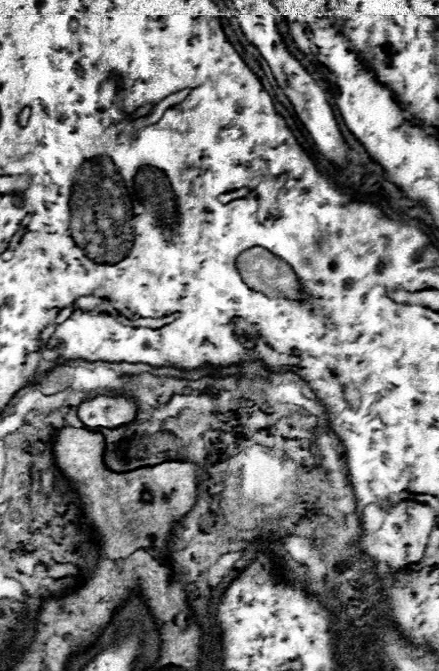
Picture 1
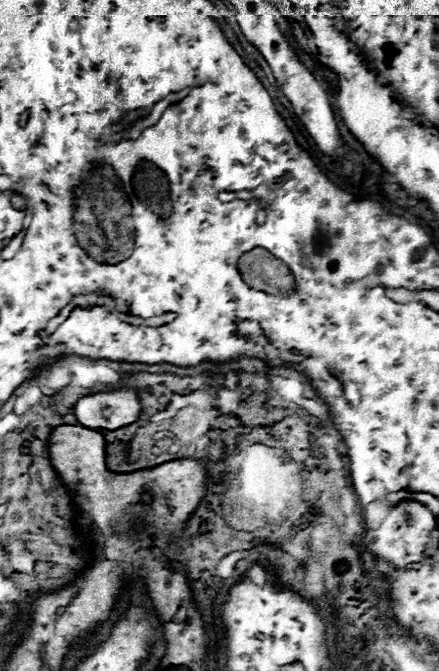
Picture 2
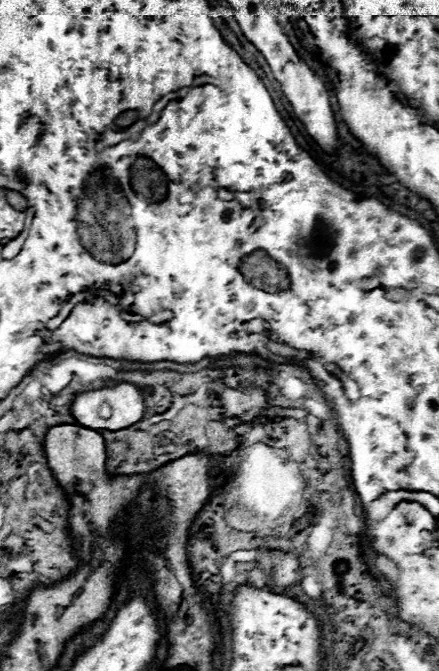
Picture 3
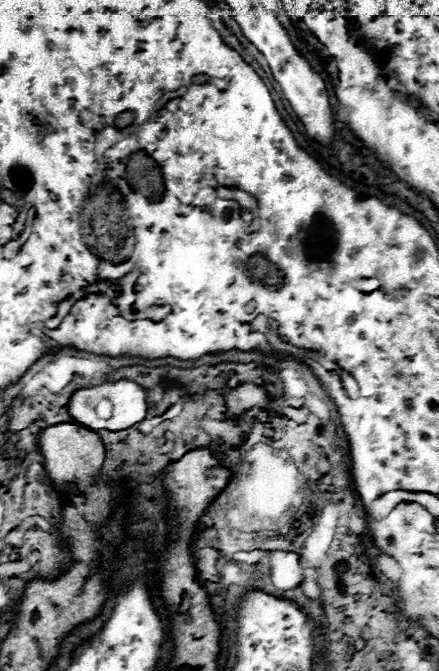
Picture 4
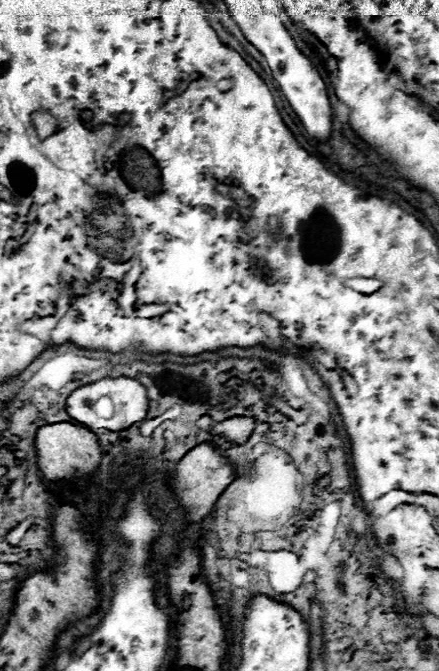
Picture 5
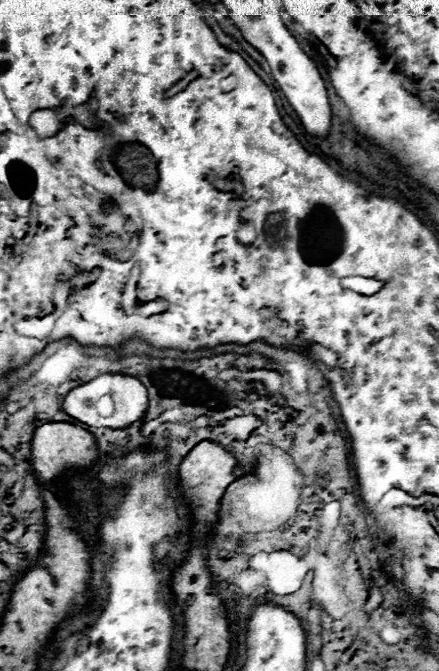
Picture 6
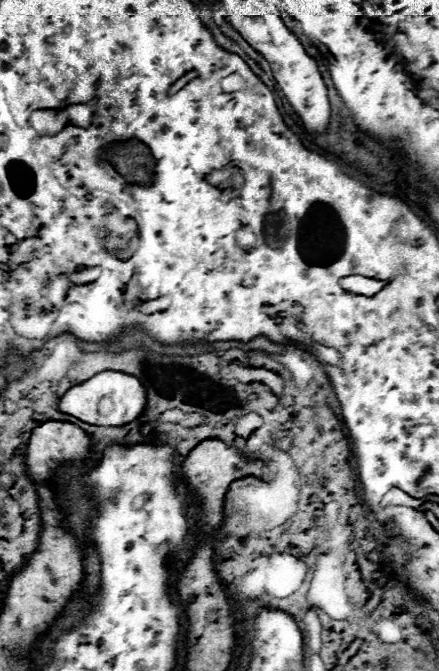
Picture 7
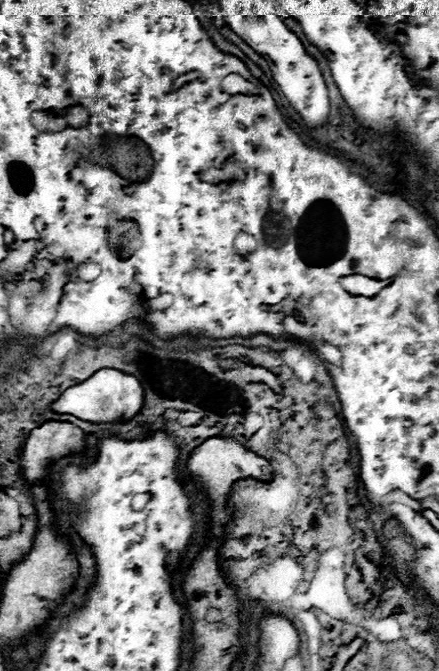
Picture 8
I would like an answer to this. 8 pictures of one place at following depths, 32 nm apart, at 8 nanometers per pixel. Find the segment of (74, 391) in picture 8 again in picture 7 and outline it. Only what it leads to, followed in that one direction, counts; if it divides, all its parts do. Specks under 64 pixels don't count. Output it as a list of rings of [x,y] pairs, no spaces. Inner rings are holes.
[[[104,370],[92,376],[90,380],[72,386],[58,402],[58,410],[70,414],[82,422],[94,426],[124,426],[138,418],[146,406],[146,388],[142,382],[130,374],[122,374],[116,370]]]

